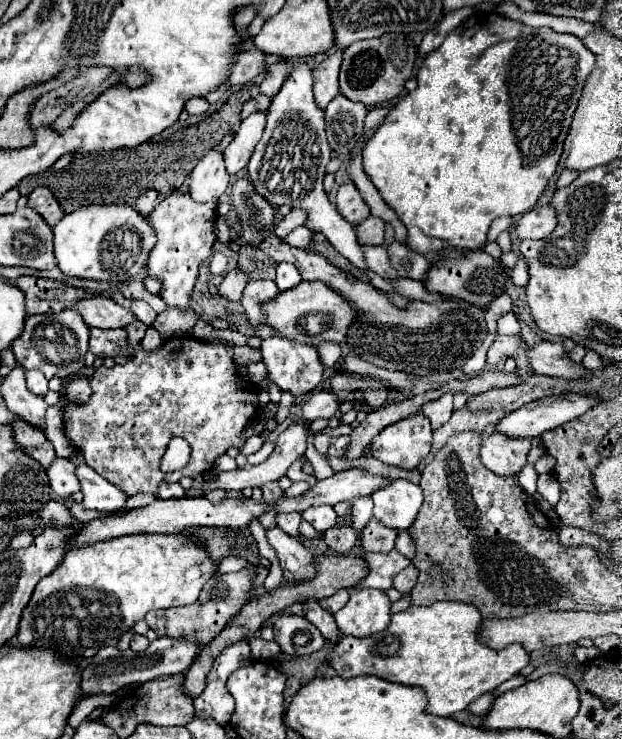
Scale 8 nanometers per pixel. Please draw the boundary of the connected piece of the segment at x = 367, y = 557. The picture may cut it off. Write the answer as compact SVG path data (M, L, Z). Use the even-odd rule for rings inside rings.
M355 545L353 553L357 557L361 557L367 565L367 575L353 589L371 589L373 587L373 589L387 591L393 587L393 577L411 563L405 555L401 555L395 549L391 553L365 553L361 545Z

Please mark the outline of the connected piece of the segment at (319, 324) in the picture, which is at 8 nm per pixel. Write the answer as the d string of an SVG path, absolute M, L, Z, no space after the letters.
M301 281L297 287L285 293L279 293L269 303L263 303L261 309L265 315L265 323L275 333L279 333L281 337L287 337L289 341L315 345L315 347L321 341L343 341L347 327L353 323L353 317L355 317L353 307L321 281L311 281L311 283Z

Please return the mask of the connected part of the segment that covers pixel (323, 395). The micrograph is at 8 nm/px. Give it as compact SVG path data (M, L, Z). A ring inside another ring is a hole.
M321 391L321 393L315 393L303 405L303 419L309 419L309 423L315 419L329 419L333 417L335 409L337 409L337 397L329 391Z

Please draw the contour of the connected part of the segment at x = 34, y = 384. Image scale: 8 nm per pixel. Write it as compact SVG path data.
M25 371L25 377L27 377L27 387L29 387L29 391L35 393L35 395L45 397L45 393L49 391L49 389L47 389L47 379L45 379L45 375L41 375L41 371Z

